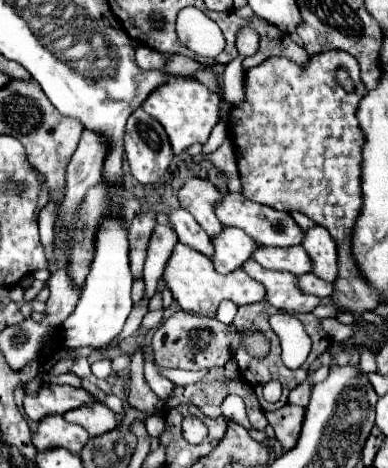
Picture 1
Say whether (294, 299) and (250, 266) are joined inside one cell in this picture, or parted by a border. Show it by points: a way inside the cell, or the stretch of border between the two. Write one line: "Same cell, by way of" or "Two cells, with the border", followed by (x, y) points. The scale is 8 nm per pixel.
Same cell, by way of (294, 298)

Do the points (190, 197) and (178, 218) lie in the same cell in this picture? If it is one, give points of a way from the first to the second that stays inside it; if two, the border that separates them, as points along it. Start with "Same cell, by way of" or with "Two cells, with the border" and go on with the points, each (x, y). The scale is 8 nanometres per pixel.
Two cells, with the border (179, 206), (193, 215), (195, 221), (211, 238)

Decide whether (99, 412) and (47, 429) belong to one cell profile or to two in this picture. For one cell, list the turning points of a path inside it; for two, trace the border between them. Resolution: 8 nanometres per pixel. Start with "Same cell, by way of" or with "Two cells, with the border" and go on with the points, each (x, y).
Two cells, with the border (63, 414), (67, 421), (78, 423), (81, 427), (84, 427), (90, 437)

